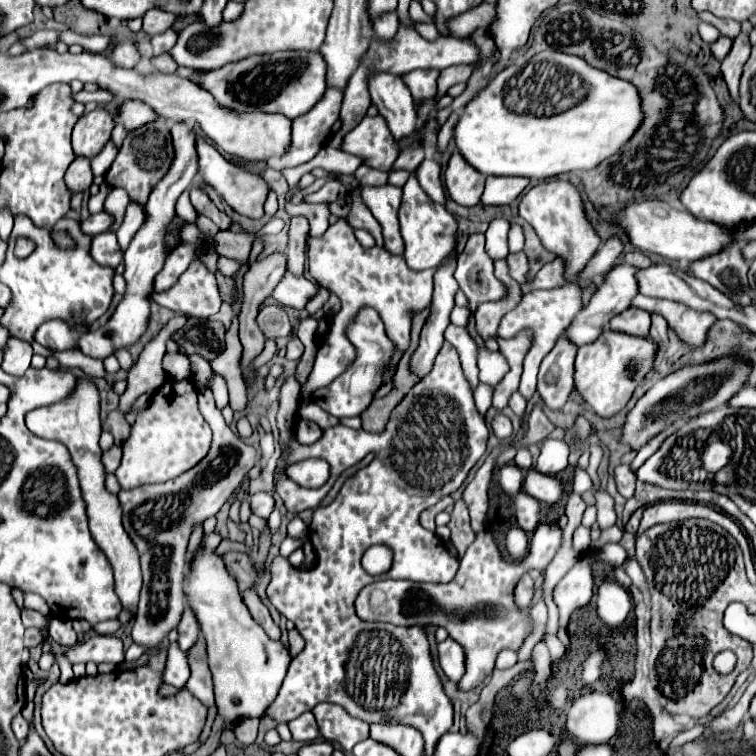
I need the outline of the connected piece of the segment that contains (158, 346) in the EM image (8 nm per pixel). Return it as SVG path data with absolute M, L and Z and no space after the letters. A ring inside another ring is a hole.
M175 316L175 318L171 318L167 322L167 326L163 328L163 332L145 346L145 350L139 354L137 362L133 362L133 366L127 370L127 384L129 386L127 386L127 392L121 396L121 402L119 402L119 412L121 414L127 414L127 410L131 408L131 404L141 394L153 394L155 388L163 382L165 374L163 374L161 360L165 356L165 342L185 322L187 322L187 316Z

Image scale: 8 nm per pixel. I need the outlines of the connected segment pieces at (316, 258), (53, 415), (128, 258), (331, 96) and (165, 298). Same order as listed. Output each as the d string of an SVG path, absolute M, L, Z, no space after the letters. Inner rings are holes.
M339 220L331 224L323 236L311 236L307 234L307 256L309 256L309 272L311 276L327 288L331 294L339 296L341 300L341 310L333 318L333 326L329 330L329 336L321 344L319 352L325 352L325 358L345 358L345 370L355 362L357 350L347 338L347 324L353 322L353 318L359 314L361 308L375 308L385 322L385 330L389 340L395 344L393 360L385 368L385 382L391 382L395 374L395 360L403 358L403 354L409 350L411 338L411 310L424 310L431 304L433 294L433 270L421 270L415 272L411 270L403 258L389 254L385 248L373 246L373 248L363 248L357 244L353 236L353 228L345 222Z
M79 380L75 394L69 400L43 406L39 410L33 410L27 414L27 428L47 440L57 440L65 444L71 452L71 458L77 466L81 490L87 502L87 516L89 516L89 528L93 534L93 540L97 546L105 552L107 560L113 566L115 572L115 594L119 596L125 610L129 610L133 616L137 612L139 604L139 592L143 586L141 578L141 566L139 556L133 540L125 532L121 524L121 504L115 494L111 494L105 488L105 468L101 462L101 448L99 448L99 436L101 436L101 418L99 418L99 392L93 382Z
M179 122L171 128L171 136L173 136L173 148L175 148L173 164L171 164L169 172L151 190L149 200L145 204L145 220L143 220L141 228L137 230L137 234L133 236L133 240L129 242L129 248L125 250L125 260L123 260L125 262L125 274L123 276L127 280L125 298L121 300L115 314L111 316L111 320L103 328L93 330L93 332L85 332L85 336L81 336L81 340L79 340L79 350L91 358L103 360L105 356L113 354L117 348L129 348L131 344L135 344L139 340L139 336L147 328L151 284L153 284L153 278L159 274L159 270L163 270L165 258L171 252L165 238L169 232L169 224L173 222L173 216L175 216L175 202L181 196L181 192L189 188L191 180L197 174L197 152L195 152L195 138L197 136L195 136L195 130L189 124Z
M329 88L323 96L321 102L317 102L307 114L299 116L293 120L291 124L291 142L289 148L285 150L283 156L273 156L267 160L267 166L271 166L273 170L285 170L285 168L293 168L293 166L301 166L305 162L309 162L327 142L327 138L331 136L331 126L337 122L339 118L339 110L341 110L341 102L343 102L343 90L341 88Z
M195 258L189 268L181 274L179 282L163 292L153 292L151 298L171 310L179 310L179 314L191 314L197 316L197 300L211 300L221 298L219 286L215 280L215 274L207 270L207 266Z

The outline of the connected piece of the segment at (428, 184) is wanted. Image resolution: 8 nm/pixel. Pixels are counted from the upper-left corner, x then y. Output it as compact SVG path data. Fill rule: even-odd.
M423 160L423 164L417 168L417 180L433 202L445 206L445 190L441 184L441 168L435 160Z

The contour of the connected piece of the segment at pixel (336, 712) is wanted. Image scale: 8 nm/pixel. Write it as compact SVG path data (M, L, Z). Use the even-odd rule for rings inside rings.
M317 704L313 714L319 724L319 734L347 752L369 736L369 724L345 712L339 704Z

